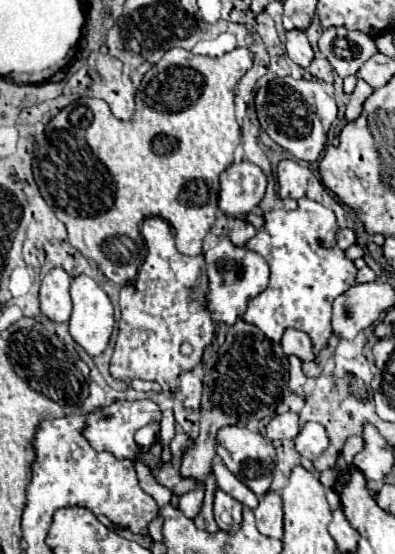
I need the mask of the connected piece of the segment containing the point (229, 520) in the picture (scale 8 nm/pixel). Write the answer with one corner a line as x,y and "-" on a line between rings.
216,490
214,518
216,518
216,524
220,530
234,532
234,530
238,530
238,526
242,522
242,504
238,500
234,500
232,496
228,496
226,492

